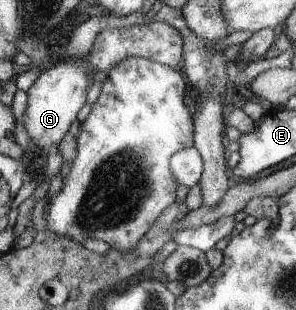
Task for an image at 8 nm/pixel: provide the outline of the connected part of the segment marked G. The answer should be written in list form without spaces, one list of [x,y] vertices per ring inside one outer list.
[[[78,60],[64,61],[57,65],[49,65],[26,93],[27,106],[23,112],[23,123],[29,142],[34,142],[42,149],[60,144],[64,136],[70,132],[76,122],[80,110],[88,102],[88,91],[92,86],[92,72],[89,62]]]

